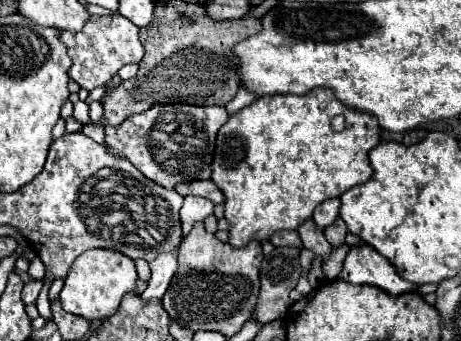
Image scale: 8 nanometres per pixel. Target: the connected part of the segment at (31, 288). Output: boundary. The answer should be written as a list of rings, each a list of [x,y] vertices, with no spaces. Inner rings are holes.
[[[32,280],[32,282],[28,282],[28,284],[22,288],[22,302],[24,302],[24,306],[36,302],[36,296],[38,296],[40,288],[42,288],[42,280]]]

